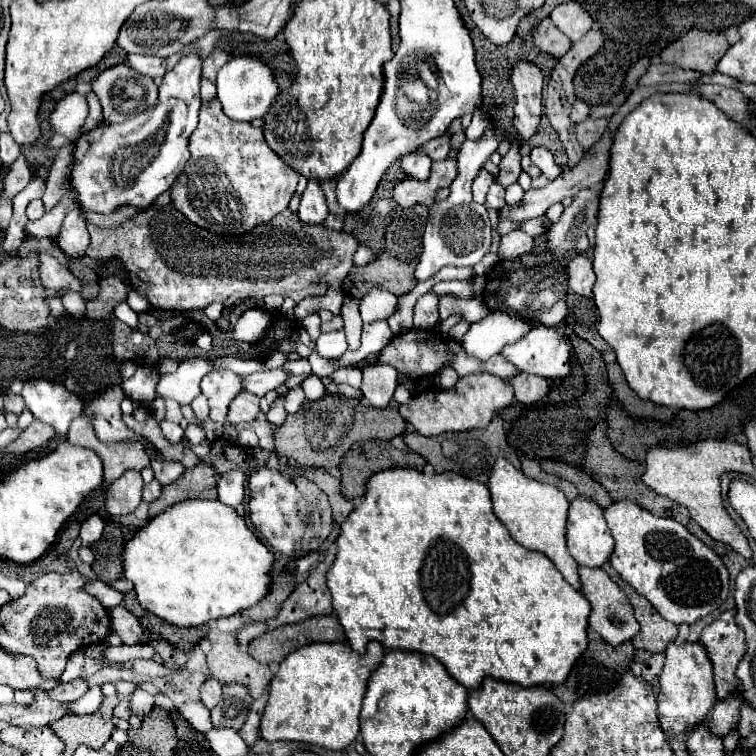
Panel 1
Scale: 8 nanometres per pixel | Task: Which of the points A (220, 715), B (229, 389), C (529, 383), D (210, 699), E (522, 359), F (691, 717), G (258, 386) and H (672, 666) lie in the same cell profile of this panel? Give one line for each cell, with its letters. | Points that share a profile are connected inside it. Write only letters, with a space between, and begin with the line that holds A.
A
B
C
D
E
F H
G

